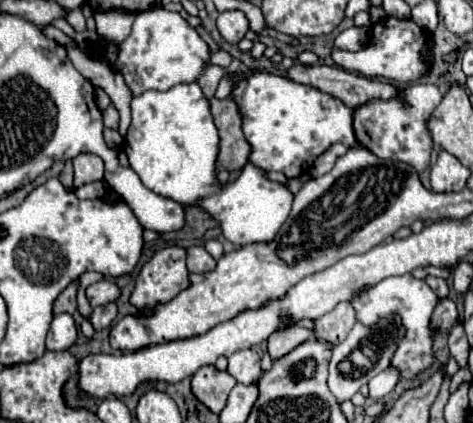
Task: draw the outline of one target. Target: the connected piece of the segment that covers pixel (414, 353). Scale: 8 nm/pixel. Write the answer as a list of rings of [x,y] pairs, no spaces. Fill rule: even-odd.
[[[402,274],[402,276],[390,276],[386,280],[380,280],[378,284],[358,292],[350,300],[356,320],[362,322],[366,328],[374,328],[380,318],[386,314],[396,314],[402,322],[404,328],[404,338],[398,340],[398,348],[394,356],[390,358],[390,366],[394,366],[400,372],[400,380],[414,380],[418,374],[426,372],[436,356],[432,352],[432,330],[430,330],[430,316],[432,310],[438,304],[438,296],[432,292],[432,288],[424,282],[414,278],[412,274]]]

